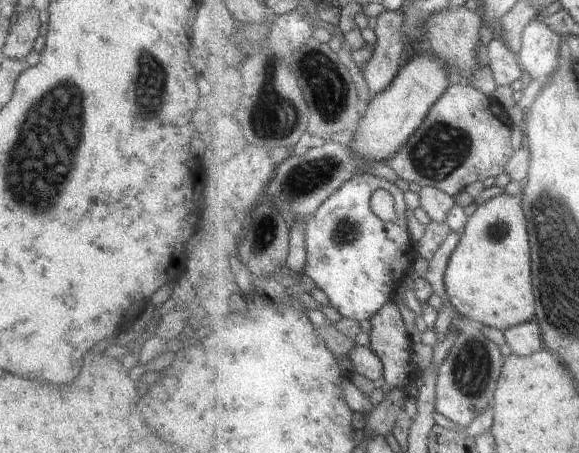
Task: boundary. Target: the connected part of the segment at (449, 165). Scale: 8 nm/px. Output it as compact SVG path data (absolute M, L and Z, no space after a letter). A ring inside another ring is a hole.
M452 84L432 109L431 116L389 165L398 176L421 187L438 187L456 197L476 183L508 171L516 151L512 147L515 124L506 107L474 85Z

